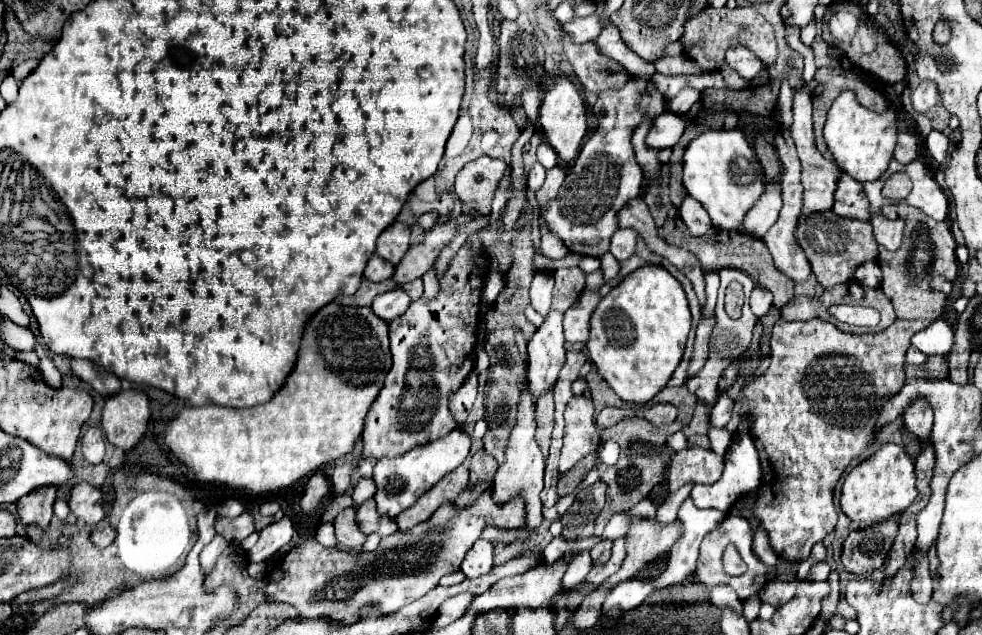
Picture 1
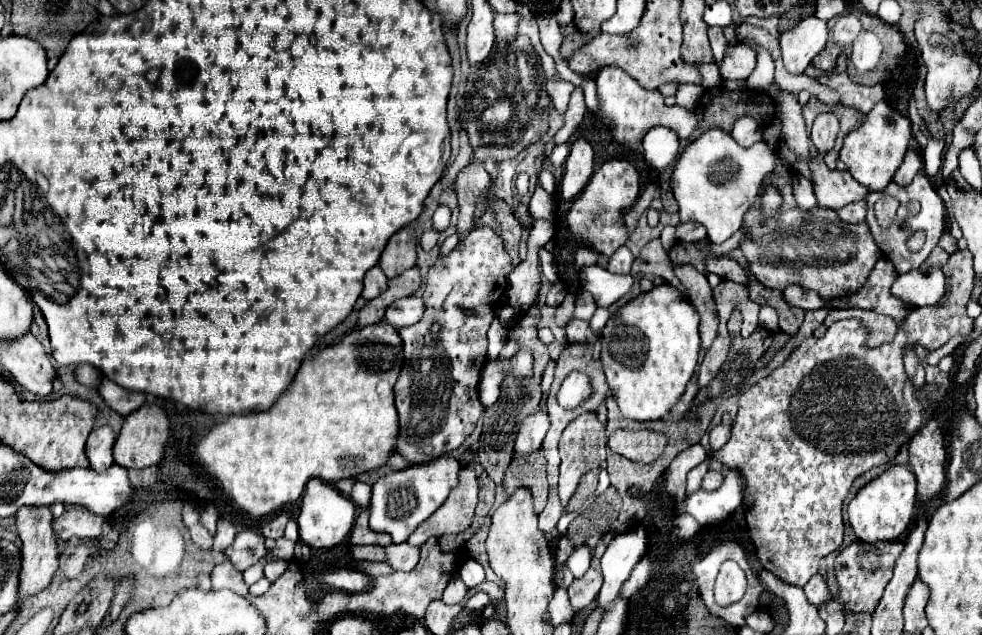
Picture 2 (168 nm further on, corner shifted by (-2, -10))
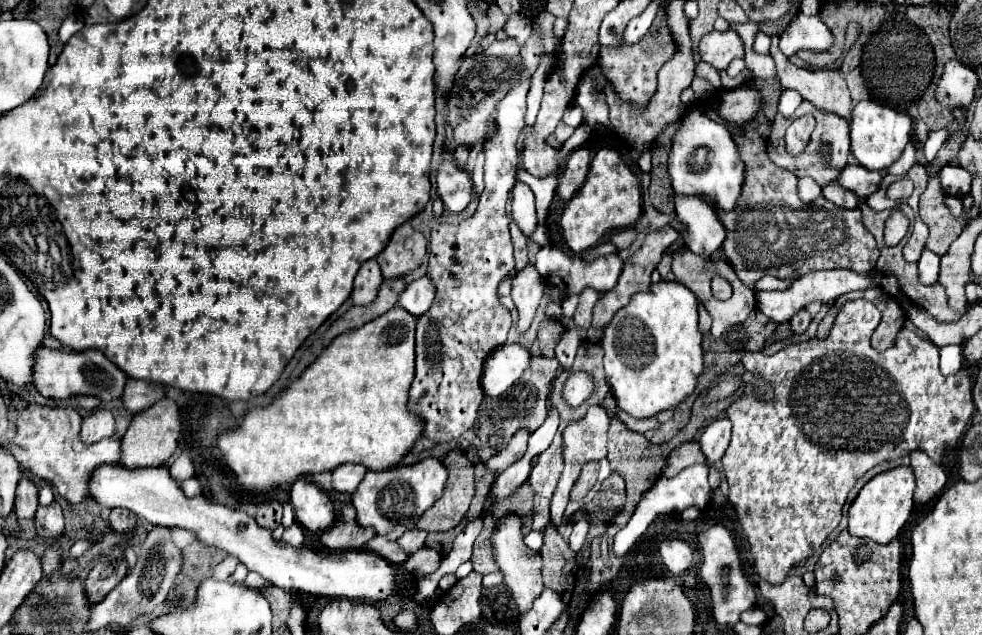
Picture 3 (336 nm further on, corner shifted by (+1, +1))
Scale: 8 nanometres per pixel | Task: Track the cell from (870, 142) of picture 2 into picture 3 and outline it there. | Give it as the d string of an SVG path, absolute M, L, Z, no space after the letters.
M863 100L853 108L851 120L851 154L859 160L861 166L881 172L891 166L901 154L905 144L911 140L913 120L907 114L901 114L893 108L879 106L873 100Z

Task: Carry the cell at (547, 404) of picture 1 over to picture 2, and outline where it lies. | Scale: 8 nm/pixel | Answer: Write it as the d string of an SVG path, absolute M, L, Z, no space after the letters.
M542 449L530 453L530 455L518 455L506 469L502 485L506 487L506 493L514 493L518 485L526 485L534 493L534 505L536 513L540 513L548 499L548 481L546 481L546 457L542 455Z

